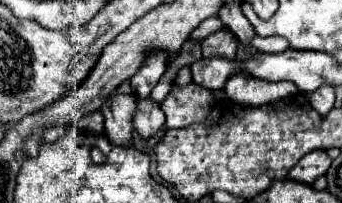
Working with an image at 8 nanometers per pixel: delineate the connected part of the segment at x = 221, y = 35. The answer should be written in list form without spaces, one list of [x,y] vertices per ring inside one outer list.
[[[217,31],[201,41],[203,57],[235,57],[237,39],[229,31]]]

